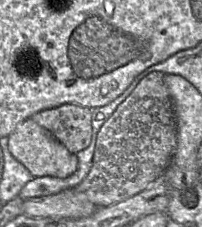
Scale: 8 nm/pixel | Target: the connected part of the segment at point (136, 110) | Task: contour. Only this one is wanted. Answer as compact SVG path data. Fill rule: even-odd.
M151 72L101 126L92 167L73 189L97 207L122 202L146 189L166 170L176 147L177 121L164 73Z

